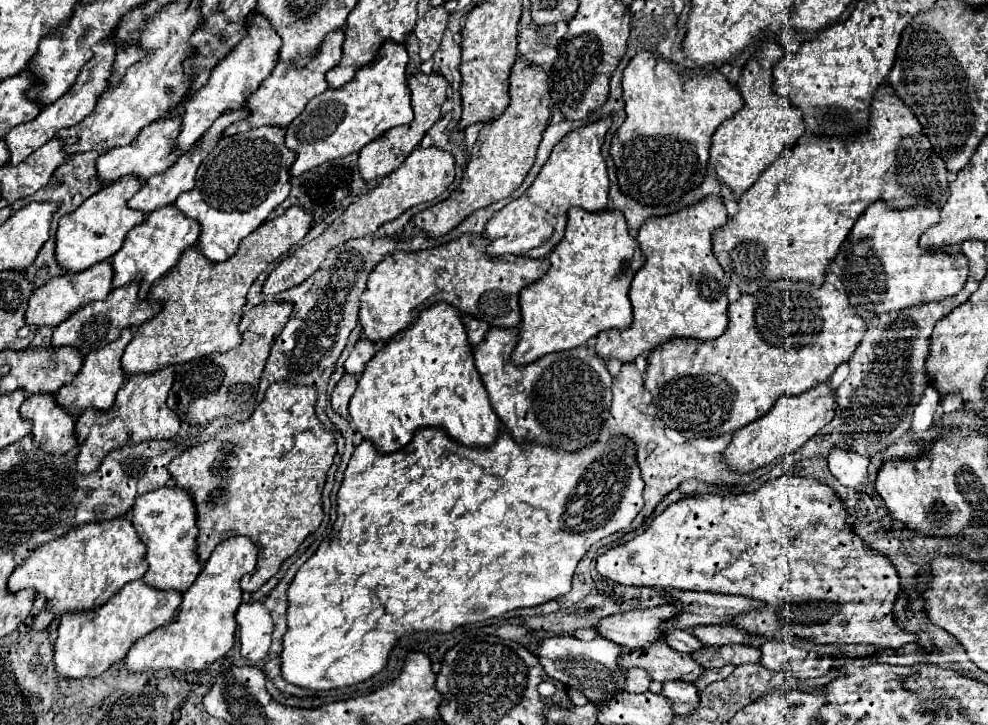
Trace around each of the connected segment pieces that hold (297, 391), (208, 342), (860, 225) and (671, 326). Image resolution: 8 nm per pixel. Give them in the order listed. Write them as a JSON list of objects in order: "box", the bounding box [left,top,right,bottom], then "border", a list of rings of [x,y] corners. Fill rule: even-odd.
[{"box":[170,384,336,592],"border":[[[272,384],[268,390],[266,390],[266,396],[264,400],[258,404],[258,408],[252,412],[252,416],[246,420],[246,422],[240,422],[240,424],[232,424],[232,426],[226,426],[222,428],[214,438],[202,442],[202,444],[196,444],[196,446],[190,446],[186,448],[180,456],[176,456],[172,462],[170,462],[170,474],[172,478],[176,480],[176,486],[188,490],[194,498],[194,504],[196,504],[196,512],[198,512],[198,528],[200,528],[200,534],[198,534],[198,556],[200,556],[200,562],[208,560],[208,554],[212,554],[214,546],[220,544],[222,540],[230,538],[230,536],[248,536],[262,552],[264,552],[264,558],[258,558],[258,564],[254,568],[254,572],[250,576],[244,576],[242,578],[242,590],[244,592],[256,592],[262,584],[266,584],[280,568],[280,564],[292,556],[298,546],[304,542],[304,538],[314,532],[320,522],[322,522],[322,488],[326,484],[326,472],[328,468],[332,466],[332,460],[334,460],[334,454],[336,454],[336,442],[334,442],[334,436],[322,426],[322,422],[316,418],[316,390],[312,386],[292,386],[292,384]],[[212,492],[218,492],[216,498],[212,498]]]},{"box":[122,206,312,374],"border":[[[292,206],[282,216],[260,224],[244,244],[240,244],[236,256],[224,260],[224,264],[208,264],[200,252],[188,248],[180,258],[180,264],[164,276],[164,280],[156,280],[150,300],[162,302],[162,310],[156,318],[140,324],[134,332],[132,342],[126,346],[122,356],[122,368],[126,374],[136,372],[156,372],[162,366],[184,364],[200,356],[208,356],[212,352],[226,352],[236,348],[242,342],[242,334],[238,324],[242,320],[242,308],[246,304],[246,294],[252,282],[258,278],[262,270],[284,252],[288,252],[294,244],[298,244],[310,230],[312,212],[306,208]]]},{"box":[834,202,968,314],"border":[[[876,202],[860,214],[834,260],[842,268],[842,282],[858,314],[864,314],[864,310],[880,314],[920,302],[938,302],[962,290],[968,278],[968,258],[958,248],[922,250],[918,244],[922,232],[934,224],[938,212],[940,204],[896,210],[884,202]]]},{"box":[594,196,730,362],"border":[[[706,196],[678,212],[648,218],[640,226],[636,240],[646,256],[646,264],[636,272],[630,286],[634,320],[626,330],[610,330],[596,336],[594,348],[600,358],[632,362],[636,356],[672,338],[712,340],[724,334],[728,326],[726,288],[730,280],[712,252],[712,234],[726,222],[728,214],[722,198]]]}]

